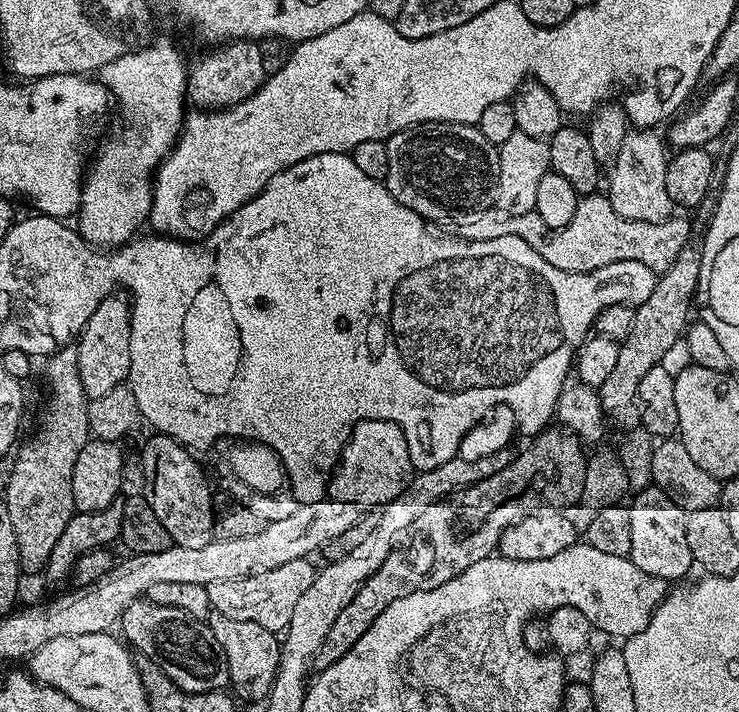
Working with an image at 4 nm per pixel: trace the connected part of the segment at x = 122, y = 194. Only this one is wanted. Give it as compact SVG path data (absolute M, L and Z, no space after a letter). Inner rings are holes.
M157 39L155 42L148 45L147 48L139 48L137 52L131 52L130 54L122 54L122 58L114 58L112 62L106 65L105 68L100 69L98 73L98 79L105 88L108 89L111 99L120 107L120 116L124 119L124 125L105 142L100 148L100 153L96 156L96 161L91 161L90 167L87 169L84 178L84 193L80 199L80 210L78 213L78 231L89 244L93 246L119 246L121 244L128 243L141 231L140 228L144 224L144 219L149 219L152 216L152 191L154 189L154 177L161 164L167 158L168 153L172 151L176 146L176 141L180 139L182 135L182 129L186 119L186 93L188 91L188 73L189 69L184 68L184 60L180 57L180 52L171 44L168 40Z

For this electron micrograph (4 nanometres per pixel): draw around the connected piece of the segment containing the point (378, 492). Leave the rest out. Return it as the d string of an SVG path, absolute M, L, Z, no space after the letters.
M360 420L352 427L336 461L332 478L328 481L327 495L338 502L358 504L364 510L375 509L398 498L413 475L404 431L393 420Z

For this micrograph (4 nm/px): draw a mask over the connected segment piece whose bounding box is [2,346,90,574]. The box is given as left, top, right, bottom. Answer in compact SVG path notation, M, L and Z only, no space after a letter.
M75 346L59 348L47 357L44 380L48 383L48 401L40 416L40 429L29 444L21 443L15 453L12 473L4 488L2 502L14 526L14 538L20 555L20 567L25 573L43 573L50 554L66 530L66 522L76 513L74 506L74 462L82 446L90 439L88 430L88 395L78 374L78 350Z

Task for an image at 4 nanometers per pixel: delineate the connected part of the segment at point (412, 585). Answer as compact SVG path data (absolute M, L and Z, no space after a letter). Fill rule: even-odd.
M552 426L539 433L531 441L532 444L525 452L517 451L513 455L510 466L506 470L498 470L498 474L490 474L482 482L472 484L469 488L462 488L445 496L434 506L429 506L425 512L418 517L418 522L410 526L407 536L392 549L390 558L382 562L380 569L354 594L354 598L338 614L334 626L330 626L330 634L326 638L324 648L318 657L321 665L327 666L338 662L342 654L346 654L370 630L374 618L390 606L390 602L398 602L398 598L406 598L406 594L418 594L422 590L434 590L442 586L442 582L450 582L450 578L458 578L474 562L482 562L487 556L493 555L499 549L502 530L506 526L514 526L514 522L520 522L522 518L532 515L533 512L542 508L555 508L557 510L567 509L567 504L579 501L584 495L584 466L586 463L586 452L583 452L581 441L573 433Z

